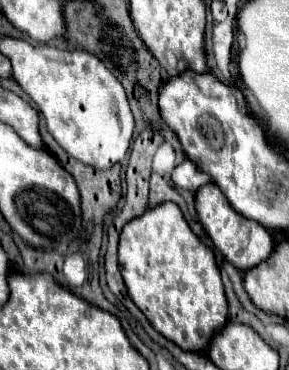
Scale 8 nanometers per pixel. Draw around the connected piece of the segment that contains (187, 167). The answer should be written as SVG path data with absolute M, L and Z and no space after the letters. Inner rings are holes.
M183 160L173 172L171 172L171 182L177 186L177 188L185 188L189 192L197 192L201 186L209 184L211 178L201 172L191 160Z

